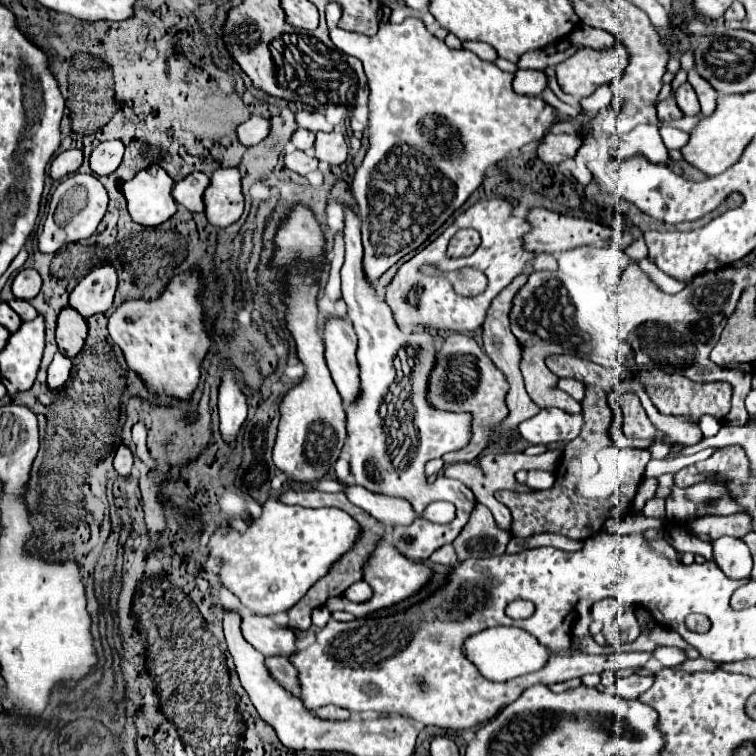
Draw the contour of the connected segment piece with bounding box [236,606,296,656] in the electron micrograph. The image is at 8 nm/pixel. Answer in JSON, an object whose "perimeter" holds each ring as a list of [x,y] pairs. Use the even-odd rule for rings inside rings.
{"perimeter":[[[236,608],[242,618],[242,636],[264,656],[284,654],[290,656],[296,652],[294,630],[274,624],[268,616],[258,616],[248,608]]]}

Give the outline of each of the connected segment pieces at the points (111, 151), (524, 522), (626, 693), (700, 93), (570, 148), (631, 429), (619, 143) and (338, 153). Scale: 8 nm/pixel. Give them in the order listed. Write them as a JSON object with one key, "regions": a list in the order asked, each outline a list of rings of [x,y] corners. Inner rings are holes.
{"regions":[[[[120,140],[102,142],[90,154],[90,168],[92,168],[92,172],[96,176],[112,174],[120,166],[120,162],[122,162],[122,154],[124,154],[124,144]]],[[[550,356],[546,360],[548,368],[559,378],[574,378],[584,384],[584,400],[582,414],[584,426],[578,438],[566,444],[566,452],[555,470],[555,482],[548,490],[532,490],[532,492],[512,492],[500,490],[498,500],[506,504],[512,512],[512,534],[520,538],[528,538],[538,532],[556,532],[574,540],[586,540],[600,532],[608,510],[613,505],[612,498],[623,498],[620,514],[629,507],[629,499],[633,499],[639,486],[624,486],[626,474],[626,448],[618,448],[614,444],[608,446],[608,394],[620,380],[620,372],[608,366],[594,364],[581,356]]],[[[628,676],[618,680],[618,694],[626,700],[636,700],[642,692],[646,692],[652,684],[652,676]]],[[[694,68],[689,71],[687,81],[690,82],[697,94],[702,114],[704,116],[712,114],[716,109],[718,92],[712,90],[709,82],[702,80]]],[[[546,134],[538,146],[538,158],[546,164],[560,164],[572,158],[580,144],[582,138],[576,134]]],[[[628,392],[628,394],[620,396],[620,400],[622,400],[620,406],[622,406],[622,414],[624,414],[624,434],[626,434],[626,438],[658,438],[658,436],[662,436],[650,424],[638,396]]],[[[652,124],[636,126],[628,134],[620,134],[616,140],[610,140],[610,154],[616,160],[626,160],[630,156],[646,156],[654,164],[668,160],[666,146],[658,134],[658,128],[654,128]]],[[[318,132],[316,134],[316,158],[324,164],[342,164],[348,156],[348,142],[340,132]]]]}

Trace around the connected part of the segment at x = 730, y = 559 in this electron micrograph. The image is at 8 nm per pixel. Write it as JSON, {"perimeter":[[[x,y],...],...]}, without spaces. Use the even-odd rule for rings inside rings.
{"perimeter":[[[722,536],[712,542],[714,562],[732,580],[744,580],[752,570],[752,556],[740,538]]]}

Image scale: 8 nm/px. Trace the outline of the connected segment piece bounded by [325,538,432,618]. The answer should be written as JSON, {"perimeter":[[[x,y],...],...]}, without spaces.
{"perimeter":[[[384,538],[384,540],[378,540],[376,548],[370,552],[366,564],[362,566],[362,572],[364,572],[364,580],[370,584],[370,588],[372,588],[372,592],[374,592],[372,598],[366,600],[366,602],[356,604],[356,602],[350,602],[345,596],[331,597],[325,603],[326,608],[328,608],[330,612],[342,610],[352,612],[356,618],[368,616],[368,614],[372,614],[372,612],[376,612],[376,610],[380,610],[380,608],[388,608],[388,606],[392,606],[392,604],[396,604],[396,602],[408,598],[408,596],[412,596],[412,594],[418,592],[424,584],[428,584],[428,580],[430,580],[430,576],[432,576],[432,570],[430,570],[428,566],[404,558],[392,544],[388,544],[386,538]]]}

